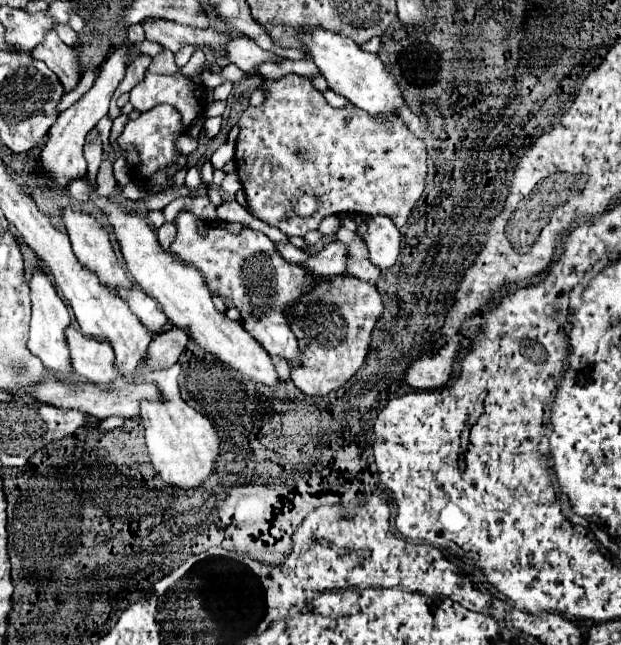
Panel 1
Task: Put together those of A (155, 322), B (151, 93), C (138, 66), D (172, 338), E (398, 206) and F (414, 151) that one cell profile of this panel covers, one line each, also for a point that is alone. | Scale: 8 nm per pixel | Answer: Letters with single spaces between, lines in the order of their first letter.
A
B
C
D
E F

